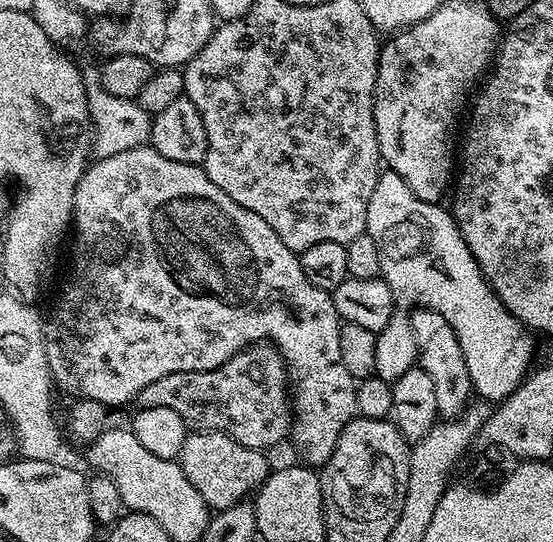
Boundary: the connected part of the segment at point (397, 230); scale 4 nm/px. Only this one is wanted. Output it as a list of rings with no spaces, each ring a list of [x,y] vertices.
[[[385,171],[378,176],[375,191],[371,191],[371,203],[367,203],[365,232],[371,235],[371,239],[375,239],[381,277],[393,288],[394,302],[400,308],[402,305],[405,311],[417,306],[439,311],[439,315],[443,315],[443,319],[451,323],[459,339],[459,347],[463,347],[463,359],[467,359],[467,371],[471,375],[474,394],[486,402],[500,403],[520,387],[534,364],[534,334],[515,315],[511,315],[511,311],[507,311],[504,303],[494,295],[489,280],[481,274],[479,263],[475,263],[456,221],[453,220],[452,212],[448,208],[440,209],[441,207],[432,201],[419,199],[398,173]]]

